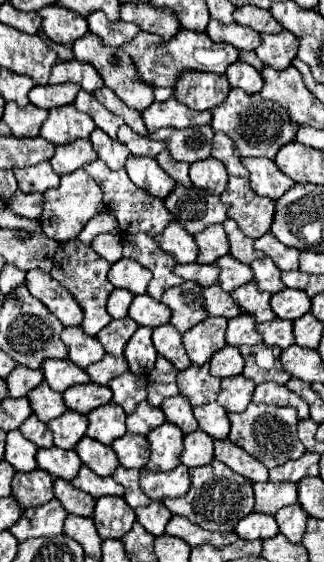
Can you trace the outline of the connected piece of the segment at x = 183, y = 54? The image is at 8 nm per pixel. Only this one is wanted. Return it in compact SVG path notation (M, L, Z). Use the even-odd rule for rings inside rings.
M180 30L172 40L162 42L154 34L138 32L128 44L122 46L124 52L132 58L136 66L138 78L148 86L174 86L176 74L182 70L200 70L200 72L216 72L224 74L226 68L238 60L238 50L230 44L216 44L204 32Z

